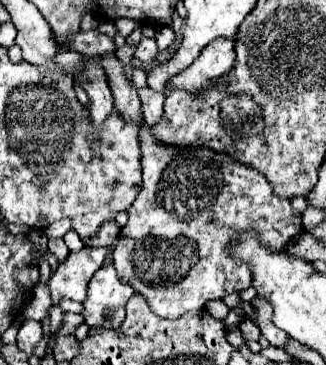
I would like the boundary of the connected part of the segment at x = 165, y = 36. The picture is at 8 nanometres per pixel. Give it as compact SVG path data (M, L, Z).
M162 25L162 27L156 31L156 43L158 43L158 49L170 47L172 41L174 41L174 29L172 29L172 25Z

